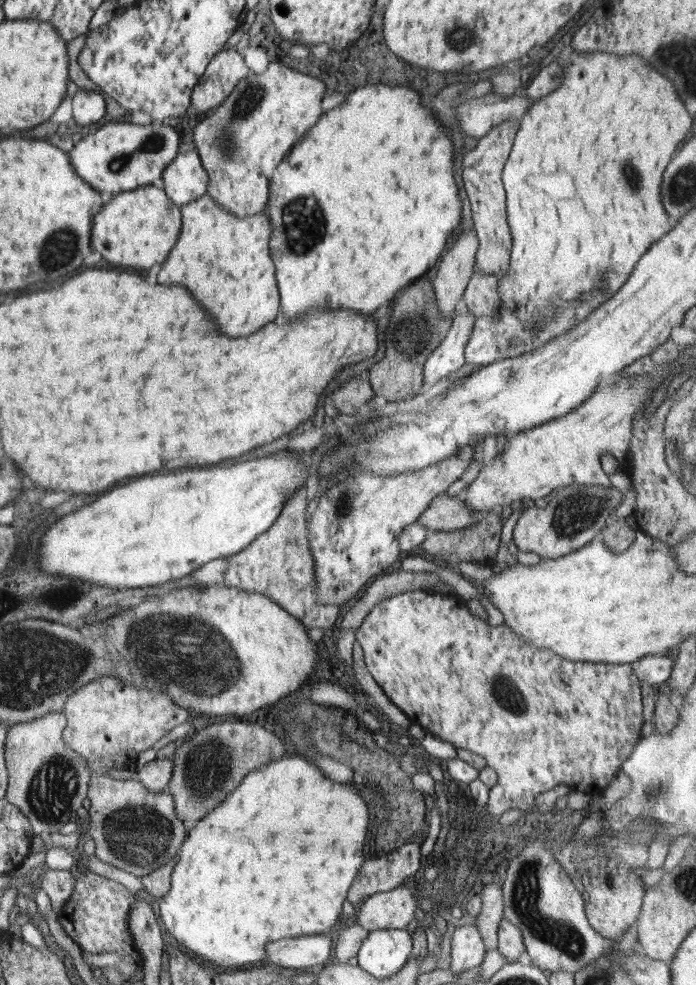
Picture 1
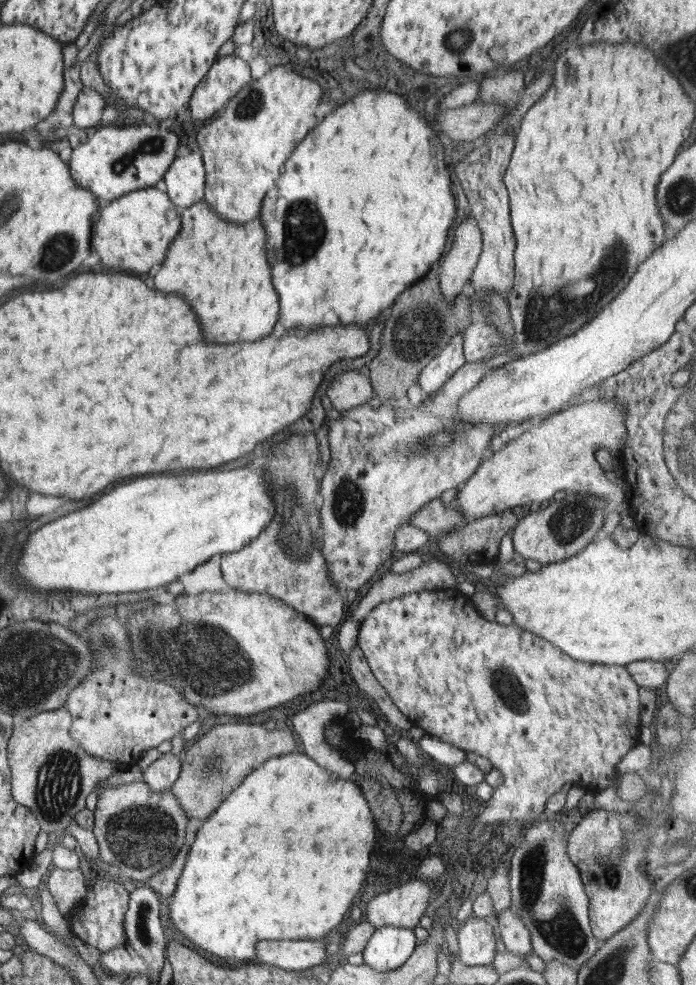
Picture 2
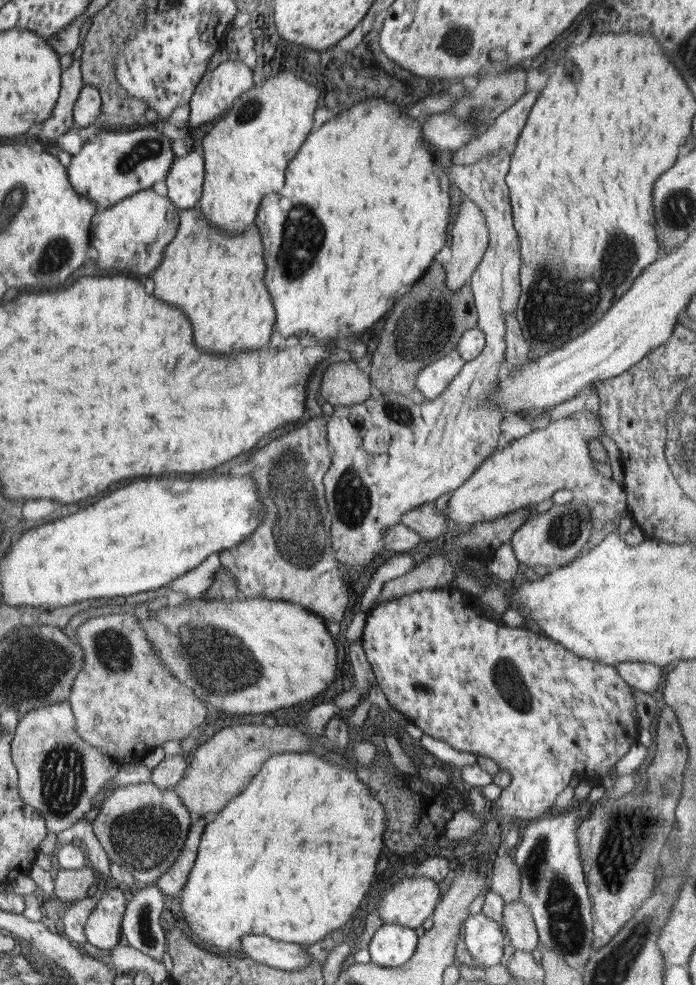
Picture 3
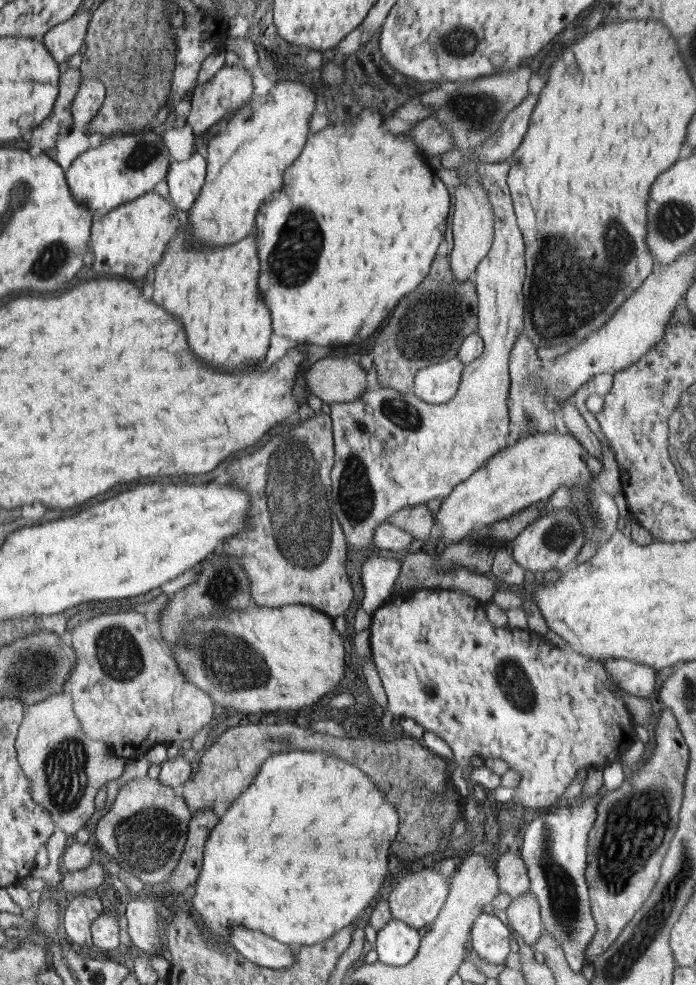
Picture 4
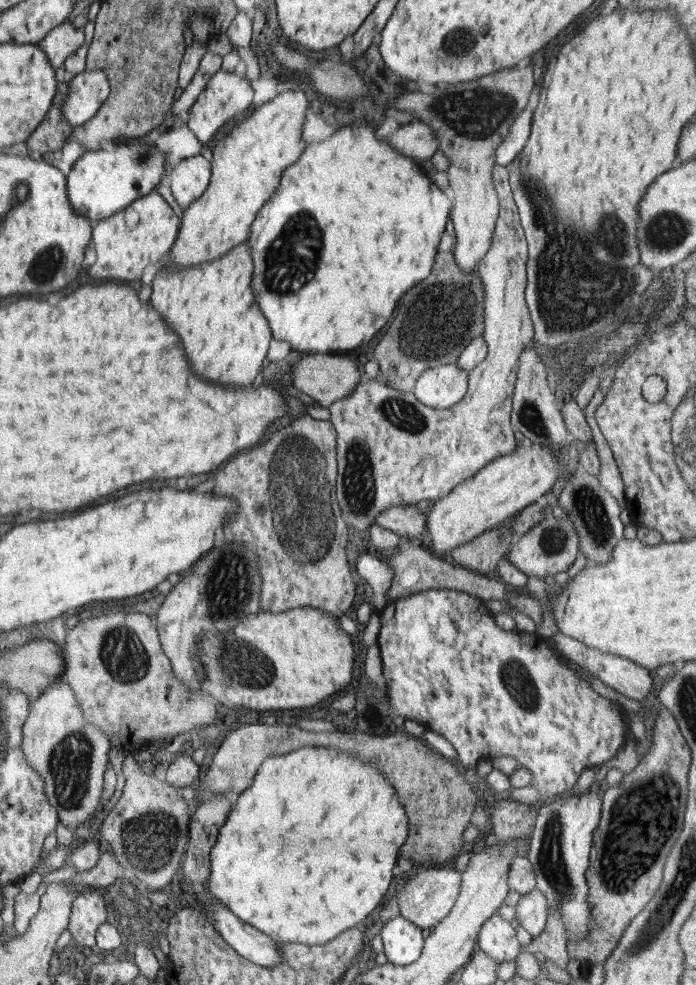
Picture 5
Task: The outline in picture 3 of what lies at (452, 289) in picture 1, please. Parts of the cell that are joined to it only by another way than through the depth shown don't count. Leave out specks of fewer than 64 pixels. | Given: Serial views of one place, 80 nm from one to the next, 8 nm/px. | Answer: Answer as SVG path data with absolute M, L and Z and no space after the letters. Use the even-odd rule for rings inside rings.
M462 197L460 212L456 214L456 220L452 225L452 236L454 237L452 247L444 257L446 280L449 289L463 290L464 286L470 282L473 272L480 264L486 248L488 247L489 230L484 214L480 208L474 204L470 198Z

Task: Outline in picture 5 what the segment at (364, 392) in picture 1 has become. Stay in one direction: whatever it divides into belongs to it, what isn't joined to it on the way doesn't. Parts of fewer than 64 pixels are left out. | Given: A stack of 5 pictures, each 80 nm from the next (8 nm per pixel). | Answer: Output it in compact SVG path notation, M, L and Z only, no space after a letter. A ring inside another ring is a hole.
M309 354L299 359L290 368L288 374L290 374L291 384L296 389L314 398L322 407L329 407L333 402L345 399L360 382L360 370L356 363L341 354Z

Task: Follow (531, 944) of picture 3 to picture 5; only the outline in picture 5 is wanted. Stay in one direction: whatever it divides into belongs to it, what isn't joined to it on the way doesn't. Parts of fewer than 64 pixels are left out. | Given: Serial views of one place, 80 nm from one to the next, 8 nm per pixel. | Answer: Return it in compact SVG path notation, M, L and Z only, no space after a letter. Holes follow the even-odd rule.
M538 888L521 895L516 909L516 923L522 924L533 939L545 929L547 916L549 915L548 899Z

